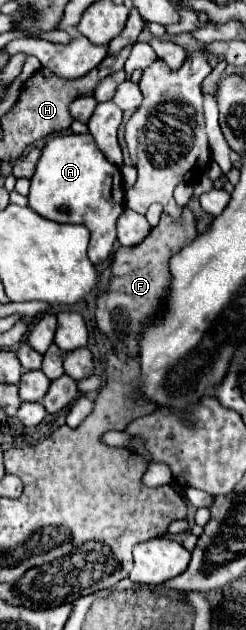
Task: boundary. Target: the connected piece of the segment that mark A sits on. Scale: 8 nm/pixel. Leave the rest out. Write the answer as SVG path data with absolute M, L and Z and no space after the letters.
M90 134L52 136L30 178L28 206L42 218L62 224L82 224L90 230L88 258L100 264L110 258L116 242L116 220L124 210L124 186L120 168L110 164Z

